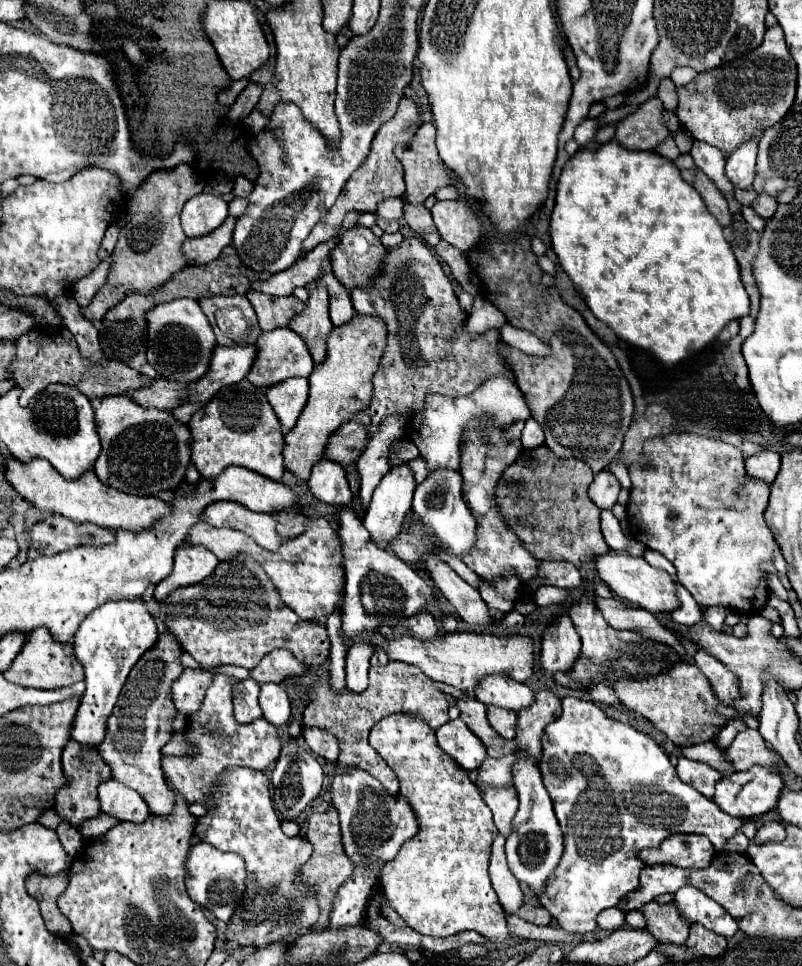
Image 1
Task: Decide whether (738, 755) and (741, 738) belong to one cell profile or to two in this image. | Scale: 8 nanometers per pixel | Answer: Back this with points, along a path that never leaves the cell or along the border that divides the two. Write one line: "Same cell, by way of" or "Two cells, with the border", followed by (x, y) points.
Same cell, by way of (735, 753)

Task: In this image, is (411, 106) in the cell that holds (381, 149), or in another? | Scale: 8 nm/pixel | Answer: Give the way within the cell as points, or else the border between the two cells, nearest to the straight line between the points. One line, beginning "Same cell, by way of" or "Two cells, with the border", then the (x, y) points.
Same cell, by way of (394, 125)

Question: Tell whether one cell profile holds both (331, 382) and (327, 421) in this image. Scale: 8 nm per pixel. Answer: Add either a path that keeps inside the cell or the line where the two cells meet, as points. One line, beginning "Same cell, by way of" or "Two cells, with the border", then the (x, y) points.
Same cell, by way of (331, 416)

